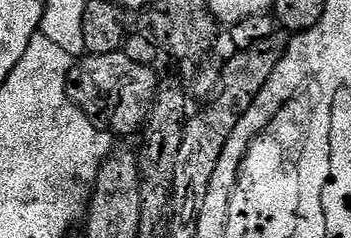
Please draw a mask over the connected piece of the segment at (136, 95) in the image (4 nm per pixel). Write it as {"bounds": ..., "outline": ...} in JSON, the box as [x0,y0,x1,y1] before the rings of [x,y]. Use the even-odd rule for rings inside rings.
{"bounds":[81,52,155,136],"outline":[[[122,52],[107,55],[90,54],[81,63],[83,63],[81,70],[85,73],[86,80],[93,85],[94,92],[101,97],[101,102],[105,105],[106,123],[104,122],[104,125],[117,136],[133,133],[136,135],[145,124],[145,119],[153,102],[155,91],[154,67],[135,63]]]}

